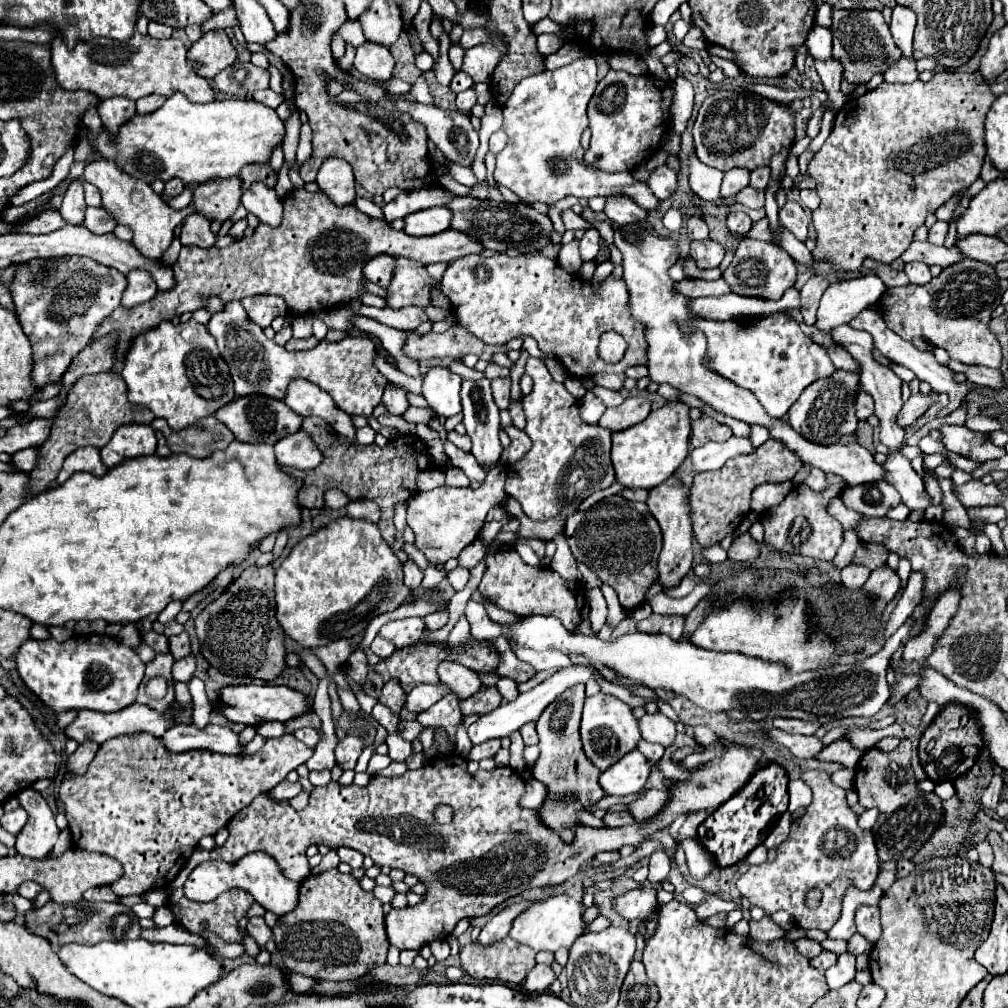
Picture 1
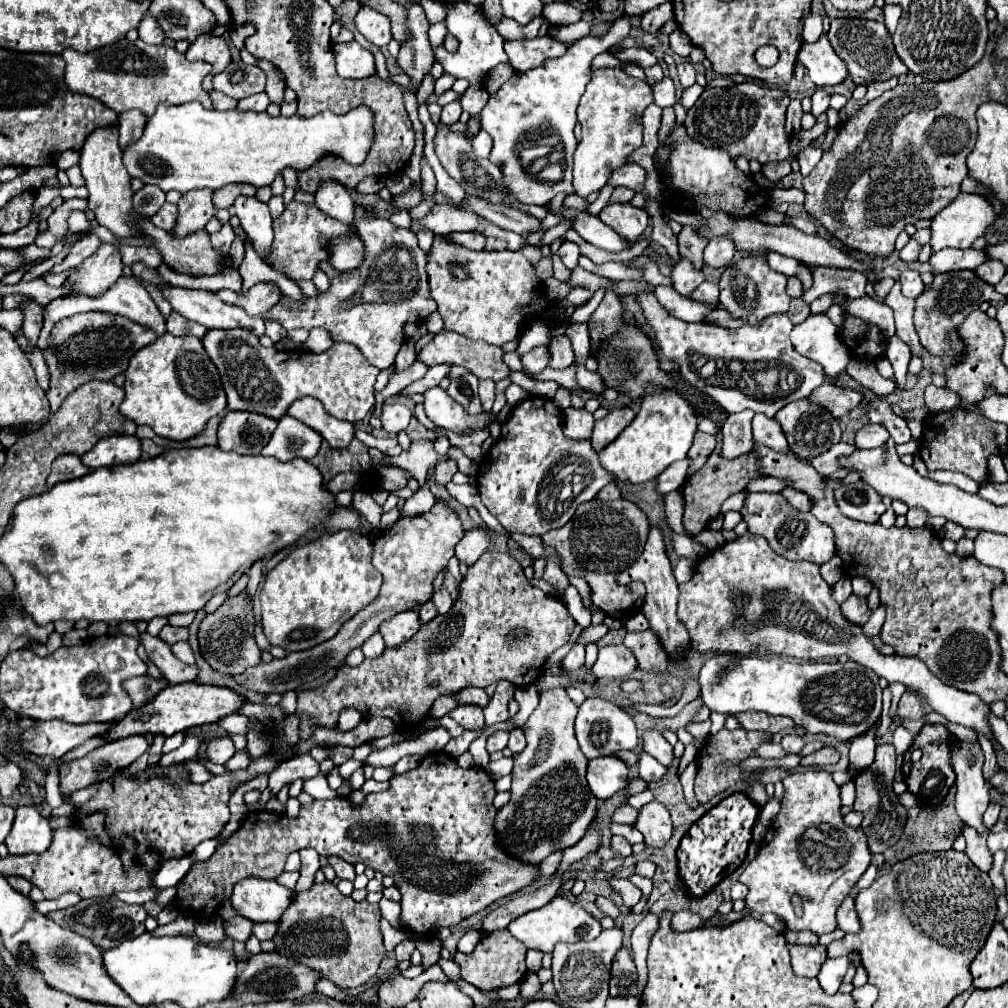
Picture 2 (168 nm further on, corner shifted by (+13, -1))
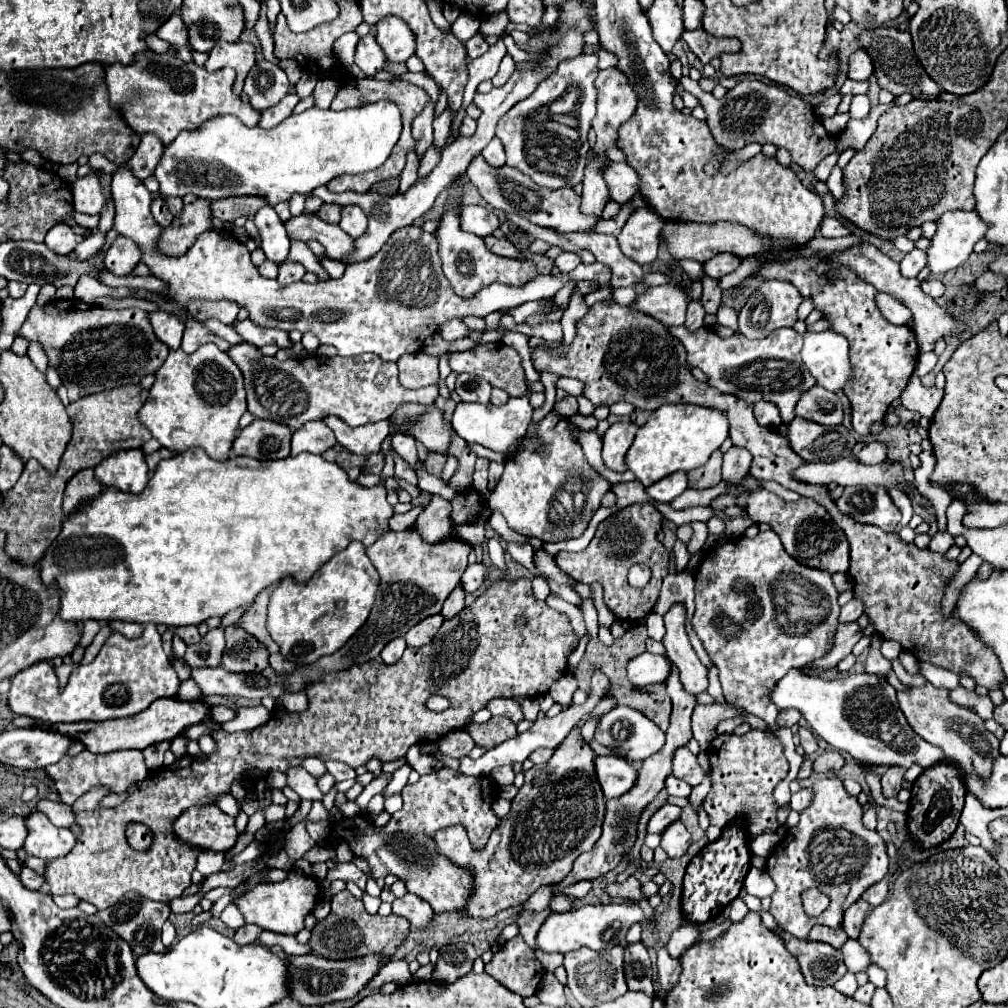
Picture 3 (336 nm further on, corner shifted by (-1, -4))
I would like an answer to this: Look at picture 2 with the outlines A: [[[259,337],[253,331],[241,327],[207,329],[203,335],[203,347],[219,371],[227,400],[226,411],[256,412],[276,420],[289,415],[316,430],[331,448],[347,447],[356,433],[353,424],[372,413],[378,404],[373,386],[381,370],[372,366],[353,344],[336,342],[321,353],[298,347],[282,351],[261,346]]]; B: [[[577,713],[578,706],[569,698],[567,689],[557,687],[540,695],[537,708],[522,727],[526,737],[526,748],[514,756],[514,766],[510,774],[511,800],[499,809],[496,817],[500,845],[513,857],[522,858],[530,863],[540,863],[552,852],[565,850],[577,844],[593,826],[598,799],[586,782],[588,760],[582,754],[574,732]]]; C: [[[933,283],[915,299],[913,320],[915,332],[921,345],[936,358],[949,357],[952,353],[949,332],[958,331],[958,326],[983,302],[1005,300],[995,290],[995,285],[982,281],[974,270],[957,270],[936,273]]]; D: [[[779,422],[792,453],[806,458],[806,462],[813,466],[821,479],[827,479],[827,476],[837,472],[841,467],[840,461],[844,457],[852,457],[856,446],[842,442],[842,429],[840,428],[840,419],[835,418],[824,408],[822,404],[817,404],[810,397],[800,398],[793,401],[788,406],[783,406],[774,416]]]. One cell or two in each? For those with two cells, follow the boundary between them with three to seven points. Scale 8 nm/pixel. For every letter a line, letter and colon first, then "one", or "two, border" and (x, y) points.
A: two, border (286, 414), (286, 409), (298, 397), (309, 395), (315, 397), (331, 415), (353, 423)
B: one
C: one
D: two, border (841, 440), (833, 443), (826, 450), (806, 458)

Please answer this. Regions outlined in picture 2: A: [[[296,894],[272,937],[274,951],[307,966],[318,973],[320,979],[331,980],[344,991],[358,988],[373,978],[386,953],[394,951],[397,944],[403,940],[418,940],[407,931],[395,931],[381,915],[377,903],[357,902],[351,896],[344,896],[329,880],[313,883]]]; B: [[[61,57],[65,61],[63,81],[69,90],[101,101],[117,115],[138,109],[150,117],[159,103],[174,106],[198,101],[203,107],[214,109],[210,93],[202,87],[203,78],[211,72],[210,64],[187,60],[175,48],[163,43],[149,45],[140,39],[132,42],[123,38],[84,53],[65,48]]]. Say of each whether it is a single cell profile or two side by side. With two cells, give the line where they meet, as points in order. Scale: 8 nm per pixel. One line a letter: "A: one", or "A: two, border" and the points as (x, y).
A: two, border (381, 915), (378, 919), (378, 929), (381, 933), (382, 944), (386, 952)
B: one

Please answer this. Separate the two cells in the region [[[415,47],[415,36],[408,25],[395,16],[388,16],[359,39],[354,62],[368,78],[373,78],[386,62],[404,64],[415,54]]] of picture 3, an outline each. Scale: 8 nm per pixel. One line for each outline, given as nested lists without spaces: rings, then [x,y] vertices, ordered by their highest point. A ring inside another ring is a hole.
[[[395,16],[384,17],[373,27],[373,32],[387,62],[404,64],[415,54],[415,36],[403,20]]]
[[[371,31],[359,39],[354,62],[368,78],[373,78],[375,74],[384,69],[387,58],[384,57],[383,51],[379,48],[375,32]]]

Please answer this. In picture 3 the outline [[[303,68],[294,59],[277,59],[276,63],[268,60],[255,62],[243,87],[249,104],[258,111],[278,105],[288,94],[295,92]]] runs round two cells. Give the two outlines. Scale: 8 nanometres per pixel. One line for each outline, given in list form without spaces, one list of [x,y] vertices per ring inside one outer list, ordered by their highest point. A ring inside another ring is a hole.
[[[277,59],[276,65],[285,71],[285,74],[291,83],[290,93],[294,93],[295,85],[300,80],[304,67],[300,66],[294,59]]]
[[[268,60],[255,62],[245,78],[243,92],[248,95],[249,104],[263,111],[278,105],[290,94],[291,83],[276,63]]]

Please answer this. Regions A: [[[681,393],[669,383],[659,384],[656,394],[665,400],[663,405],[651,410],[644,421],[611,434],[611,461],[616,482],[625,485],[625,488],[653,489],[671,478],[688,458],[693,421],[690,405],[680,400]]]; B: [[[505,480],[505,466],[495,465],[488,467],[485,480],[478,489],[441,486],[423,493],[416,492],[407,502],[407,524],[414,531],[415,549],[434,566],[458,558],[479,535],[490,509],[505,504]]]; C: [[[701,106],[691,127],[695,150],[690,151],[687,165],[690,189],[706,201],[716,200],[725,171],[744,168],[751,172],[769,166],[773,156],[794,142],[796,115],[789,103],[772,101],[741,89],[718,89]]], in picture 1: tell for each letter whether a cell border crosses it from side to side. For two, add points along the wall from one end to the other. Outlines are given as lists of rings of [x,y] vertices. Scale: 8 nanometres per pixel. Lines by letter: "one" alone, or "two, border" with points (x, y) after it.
A: one
B: one
C: two, border (695, 150), (695, 155), (705, 164), (718, 168), (723, 172)

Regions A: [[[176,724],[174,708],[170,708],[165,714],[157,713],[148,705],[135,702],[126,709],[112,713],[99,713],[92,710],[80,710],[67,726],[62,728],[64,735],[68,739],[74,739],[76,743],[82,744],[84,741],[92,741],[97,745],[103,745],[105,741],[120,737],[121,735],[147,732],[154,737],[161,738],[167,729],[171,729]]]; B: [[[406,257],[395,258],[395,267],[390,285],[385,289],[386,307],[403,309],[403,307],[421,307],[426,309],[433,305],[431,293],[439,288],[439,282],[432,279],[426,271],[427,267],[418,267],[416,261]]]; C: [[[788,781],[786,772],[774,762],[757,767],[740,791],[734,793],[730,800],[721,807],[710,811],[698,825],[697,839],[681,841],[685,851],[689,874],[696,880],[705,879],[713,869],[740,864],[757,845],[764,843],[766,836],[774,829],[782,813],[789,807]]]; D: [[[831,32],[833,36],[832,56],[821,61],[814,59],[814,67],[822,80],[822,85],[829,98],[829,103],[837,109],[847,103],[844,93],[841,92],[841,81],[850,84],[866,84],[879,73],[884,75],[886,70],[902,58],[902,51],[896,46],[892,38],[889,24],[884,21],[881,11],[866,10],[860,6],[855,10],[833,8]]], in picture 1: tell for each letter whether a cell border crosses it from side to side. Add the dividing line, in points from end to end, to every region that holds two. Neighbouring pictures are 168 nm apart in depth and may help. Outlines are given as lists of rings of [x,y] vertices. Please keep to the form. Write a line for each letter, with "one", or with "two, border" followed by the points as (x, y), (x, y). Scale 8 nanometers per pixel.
A: one
B: one
C: two, border (697, 839), (707, 852), (716, 865)
D: two, border (832, 56), (842, 65), (843, 79)

